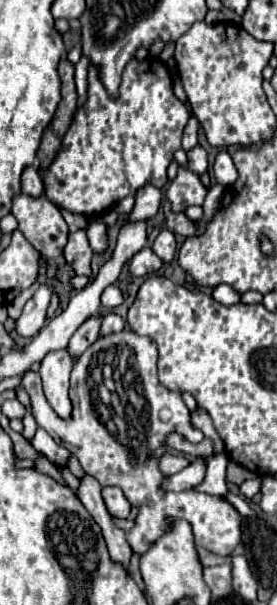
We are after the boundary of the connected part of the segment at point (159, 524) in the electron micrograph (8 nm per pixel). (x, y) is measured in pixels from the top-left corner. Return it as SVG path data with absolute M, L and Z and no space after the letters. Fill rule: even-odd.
M120 331L96 339L78 357L72 369L70 399L74 405L74 413L70 421L56 417L44 397L38 373L28 371L22 387L30 395L30 407L38 427L48 431L58 445L70 449L82 469L102 487L120 487L130 505L138 509L136 523L128 531L128 543L132 551L142 555L168 529L166 517L174 517L190 521L198 547L206 547L208 551L218 555L230 555L234 547L242 541L244 519L232 505L228 505L224 497L208 495L196 489L180 493L162 489L162 483L168 479L168 475L160 471L158 459L170 449L166 437L170 433L180 433L188 441L202 441L204 435L192 425L190 411L184 405L182 395L160 385L156 375L156 361L156 343L150 337L136 335L134 331ZM104 365L112 369L122 369L122 379L130 377L130 381L90 381L94 379L92 373L100 371ZM134 433L138 433L138 453L132 439Z

